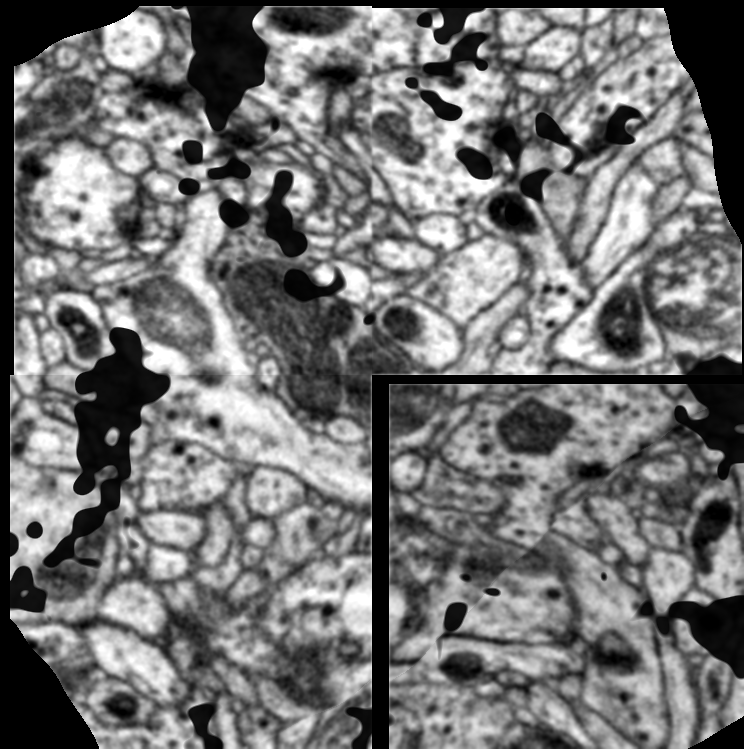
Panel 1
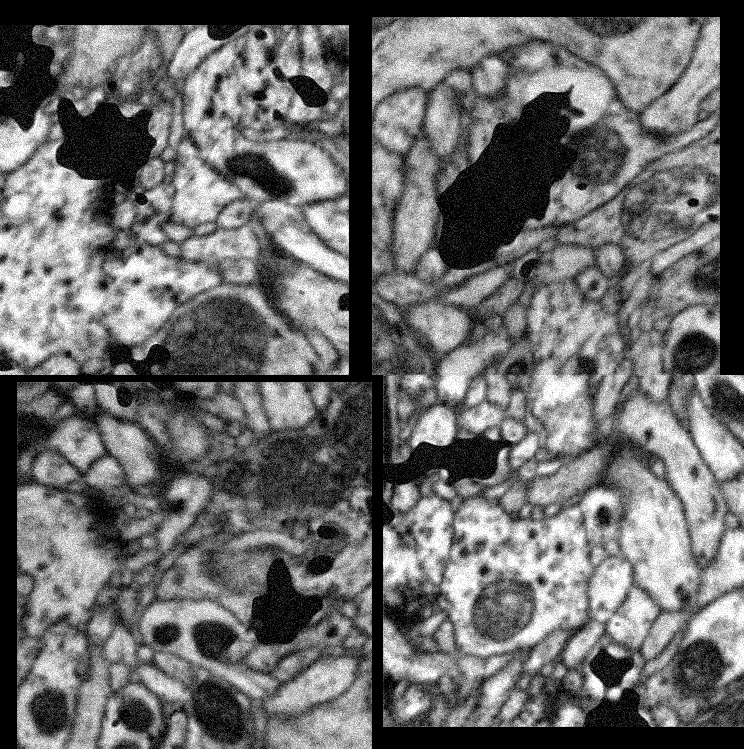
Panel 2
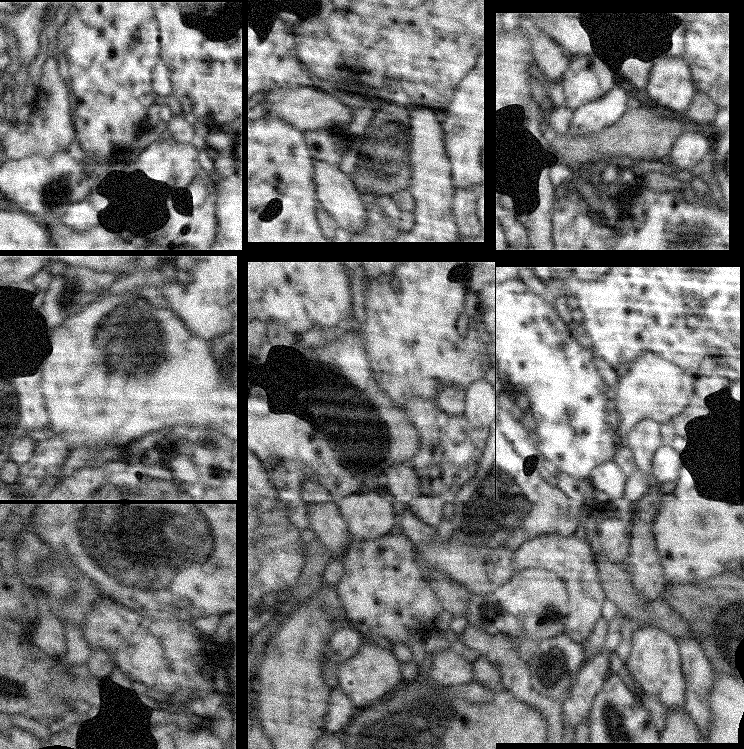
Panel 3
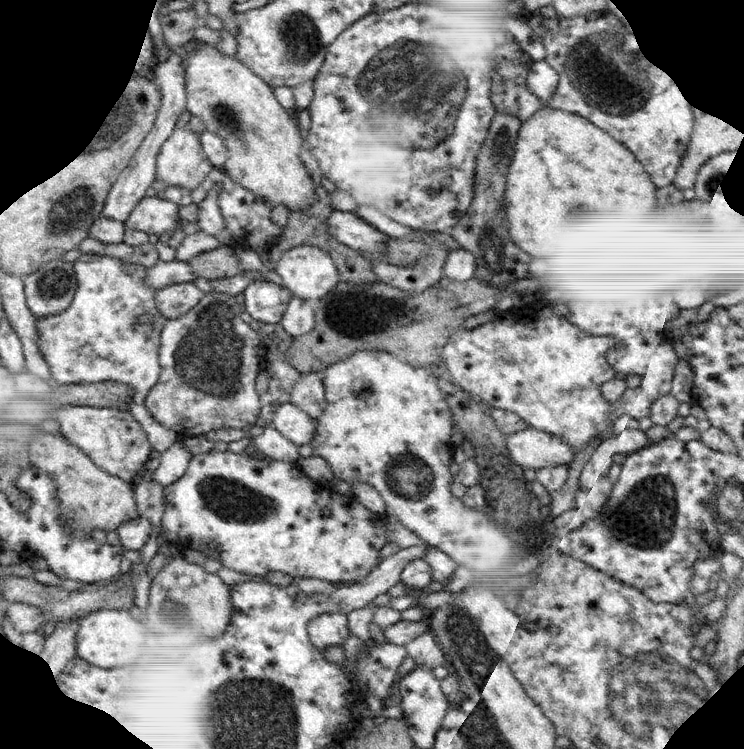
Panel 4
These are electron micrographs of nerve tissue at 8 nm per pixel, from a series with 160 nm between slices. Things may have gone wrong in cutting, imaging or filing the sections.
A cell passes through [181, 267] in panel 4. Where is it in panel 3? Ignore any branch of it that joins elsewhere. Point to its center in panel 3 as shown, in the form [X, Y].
[536, 604]

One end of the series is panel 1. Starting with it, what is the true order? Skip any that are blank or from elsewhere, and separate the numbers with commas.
1, 2, 3, 4

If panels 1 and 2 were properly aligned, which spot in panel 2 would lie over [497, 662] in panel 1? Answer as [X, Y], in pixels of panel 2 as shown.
[701, 95]

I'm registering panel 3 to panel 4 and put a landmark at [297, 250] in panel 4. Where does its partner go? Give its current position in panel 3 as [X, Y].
[370, 523]

